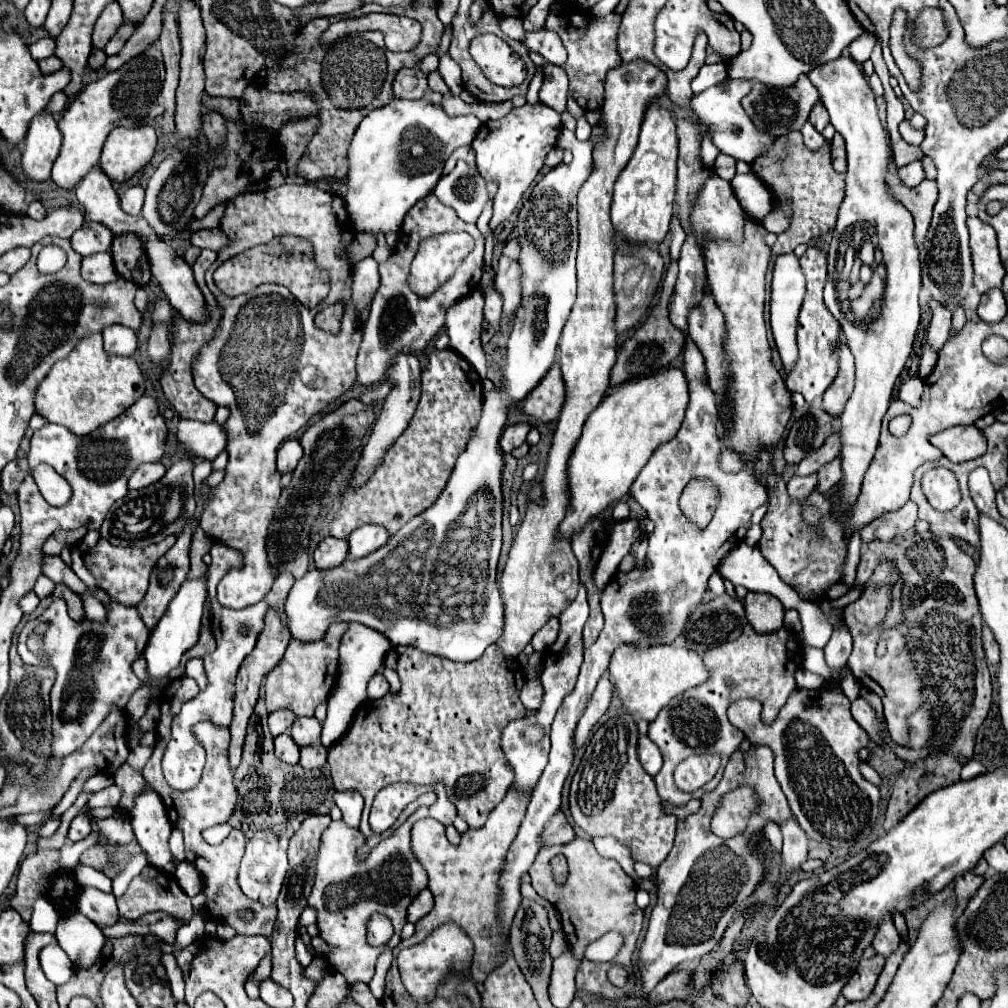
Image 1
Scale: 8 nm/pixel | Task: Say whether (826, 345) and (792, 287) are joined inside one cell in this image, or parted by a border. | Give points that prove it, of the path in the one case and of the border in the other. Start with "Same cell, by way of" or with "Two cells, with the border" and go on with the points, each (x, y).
Two cells, with the border (787, 375), (789, 371), (794, 370), (797, 366), (797, 359), (799, 359), (797, 323), (807, 286), (799, 259)

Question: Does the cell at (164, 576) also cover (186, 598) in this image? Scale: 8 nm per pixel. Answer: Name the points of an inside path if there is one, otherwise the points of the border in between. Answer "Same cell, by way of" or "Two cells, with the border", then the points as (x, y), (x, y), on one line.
Two cells, with the border (151, 631), (154, 629), (154, 626), (157, 626), (168, 604), (176, 597), (182, 584), (187, 579)

